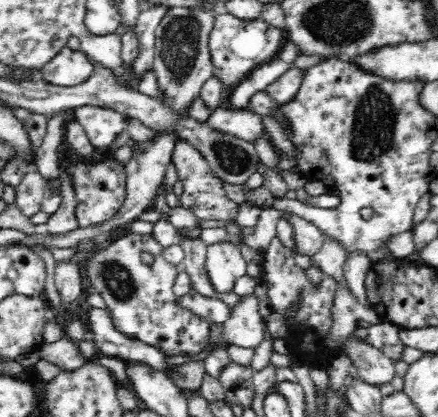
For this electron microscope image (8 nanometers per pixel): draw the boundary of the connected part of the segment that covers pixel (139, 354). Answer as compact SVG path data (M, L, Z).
M89 309L87 315L89 317L85 326L94 333L94 339L91 341L98 355L119 358L126 362L141 362L166 374L169 363L175 362L163 356L163 352L159 349L140 343L139 340L133 340L117 331L107 309Z

